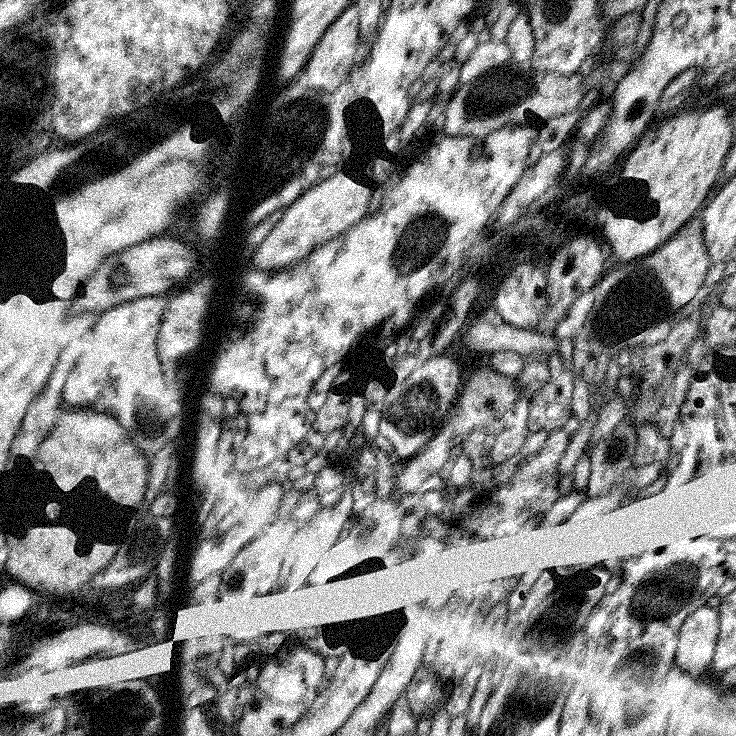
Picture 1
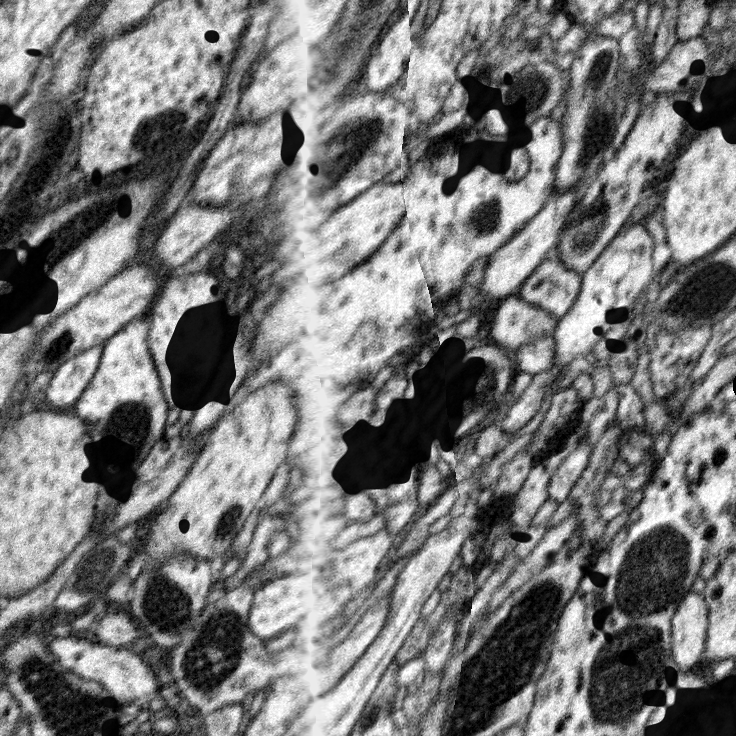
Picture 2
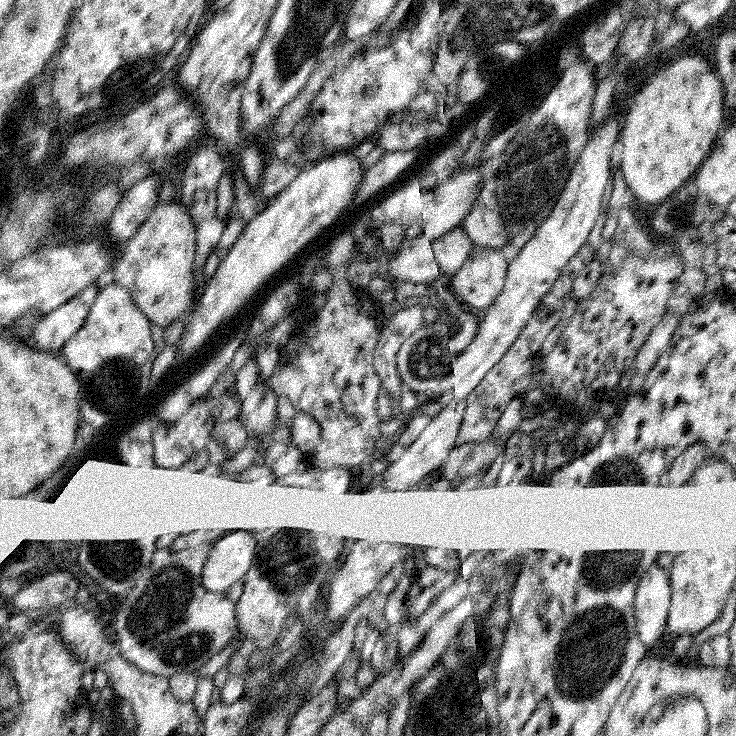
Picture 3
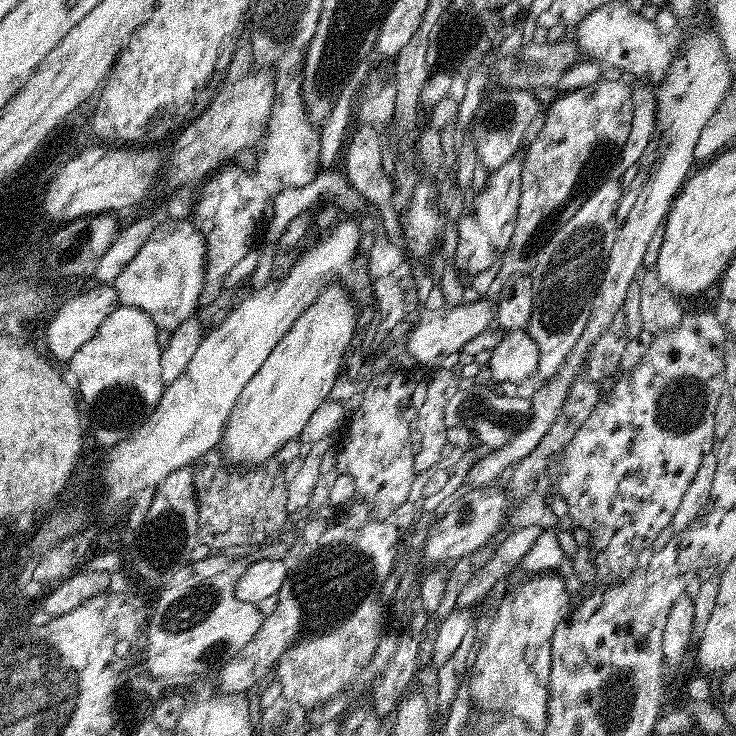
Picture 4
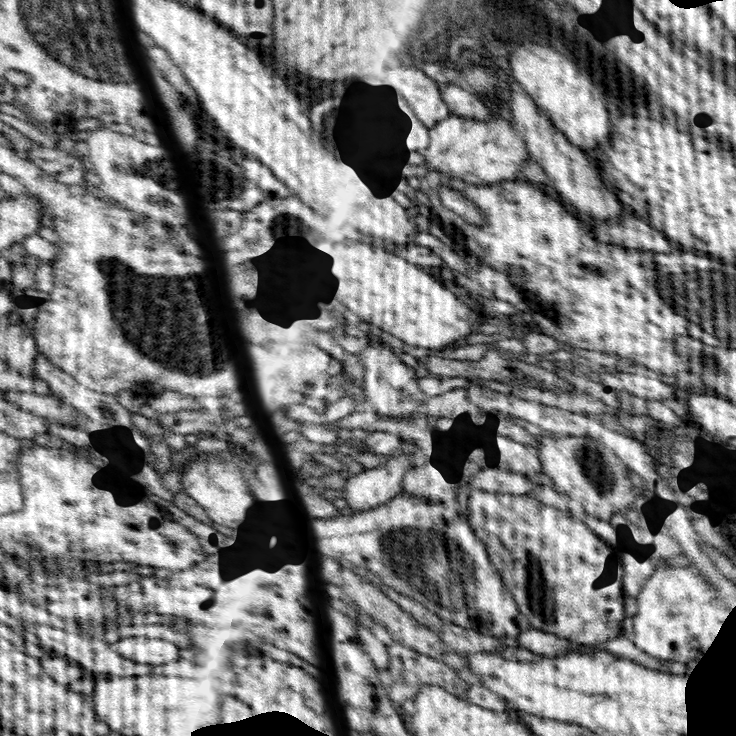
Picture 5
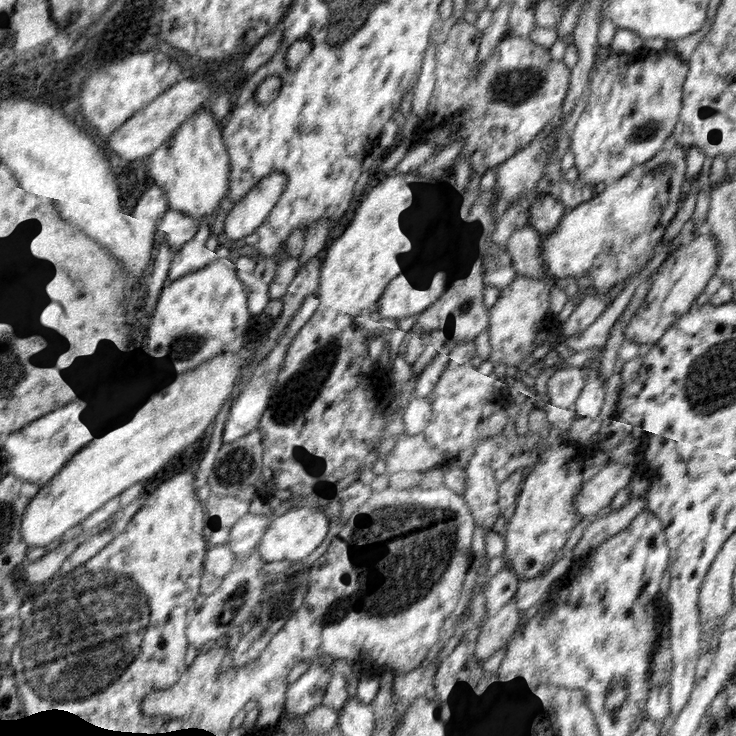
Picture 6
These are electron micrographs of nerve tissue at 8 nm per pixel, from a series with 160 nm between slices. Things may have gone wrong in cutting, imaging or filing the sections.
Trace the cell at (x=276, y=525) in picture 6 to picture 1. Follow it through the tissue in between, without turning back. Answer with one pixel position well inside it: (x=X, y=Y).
(x=249, y=580)

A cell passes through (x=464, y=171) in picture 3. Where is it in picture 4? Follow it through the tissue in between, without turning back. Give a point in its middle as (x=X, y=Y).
(x=436, y=336)

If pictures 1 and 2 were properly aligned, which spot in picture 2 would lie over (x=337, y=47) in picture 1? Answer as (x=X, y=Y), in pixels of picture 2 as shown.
(x=396, y=56)

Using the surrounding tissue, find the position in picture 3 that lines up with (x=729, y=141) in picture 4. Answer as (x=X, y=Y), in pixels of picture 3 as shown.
(x=674, y=48)

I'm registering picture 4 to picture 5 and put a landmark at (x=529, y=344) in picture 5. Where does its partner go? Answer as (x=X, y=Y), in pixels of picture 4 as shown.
(x=367, y=195)

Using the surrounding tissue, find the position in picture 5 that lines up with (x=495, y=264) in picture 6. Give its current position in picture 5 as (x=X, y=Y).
(x=400, y=422)

